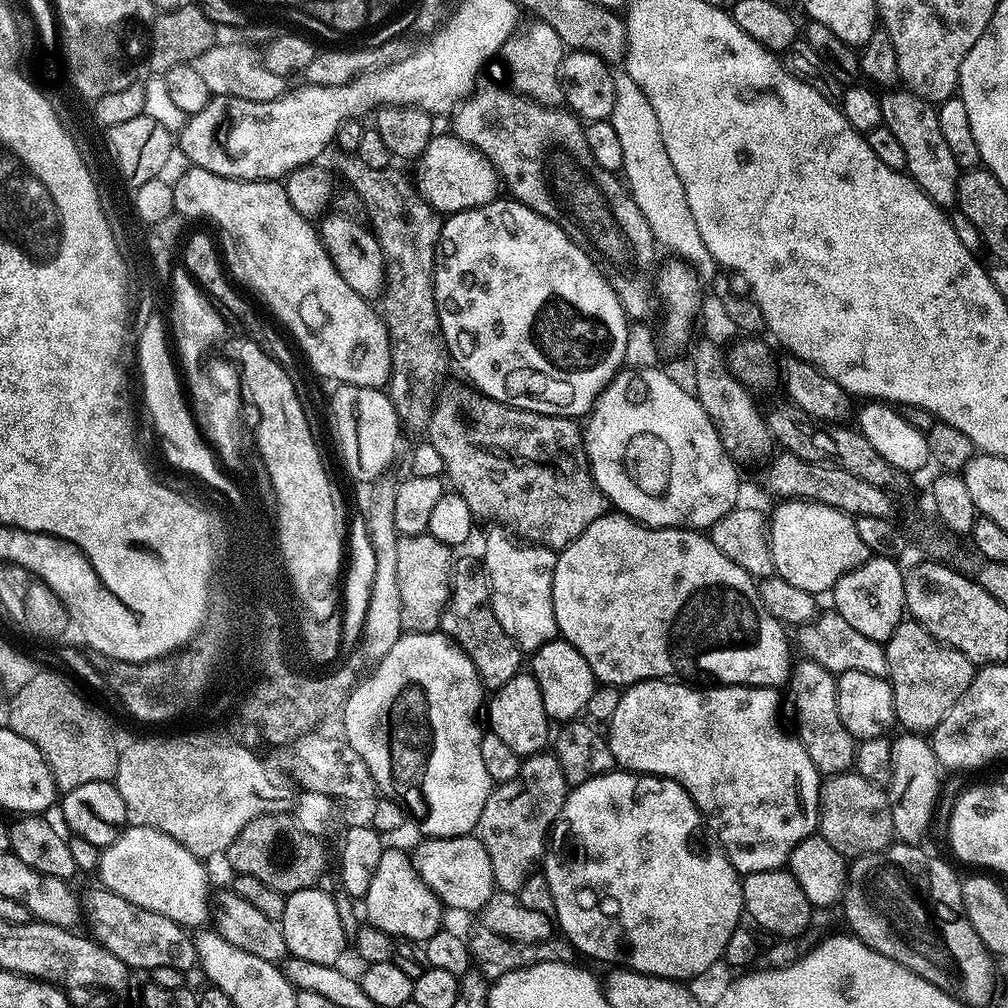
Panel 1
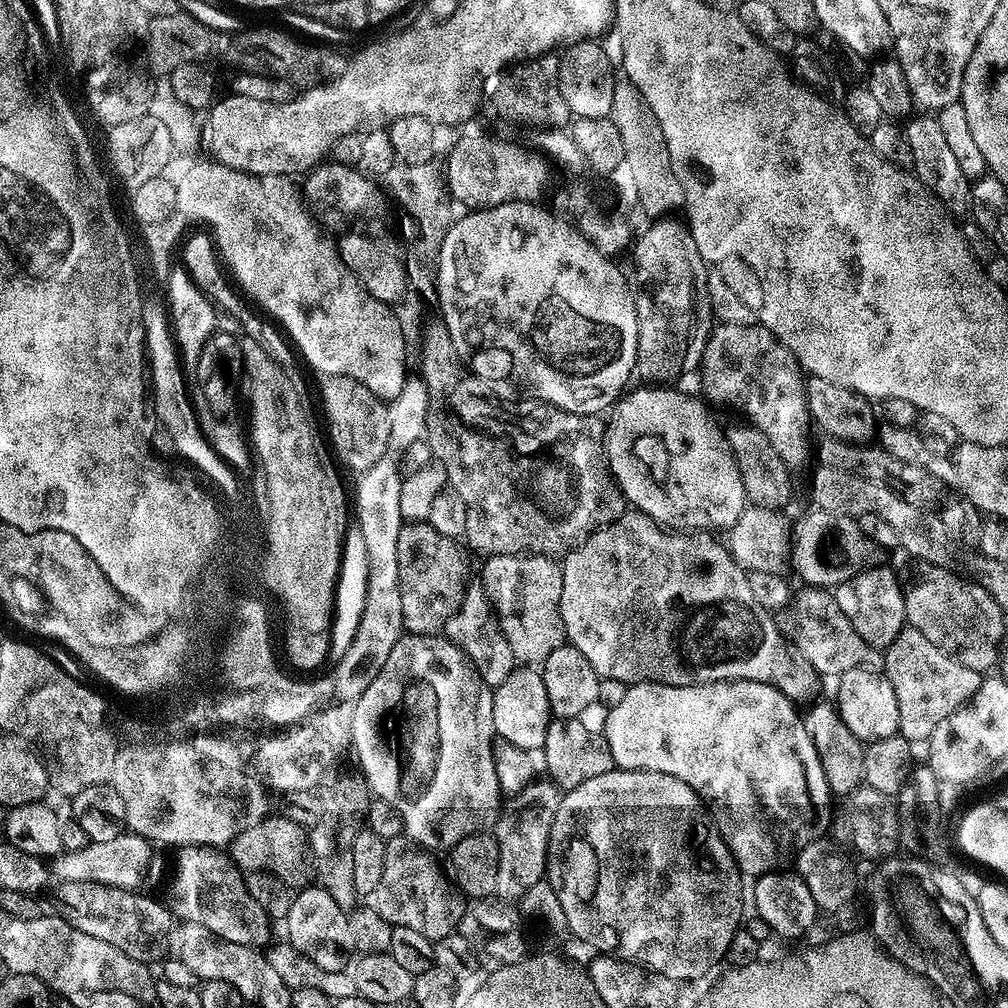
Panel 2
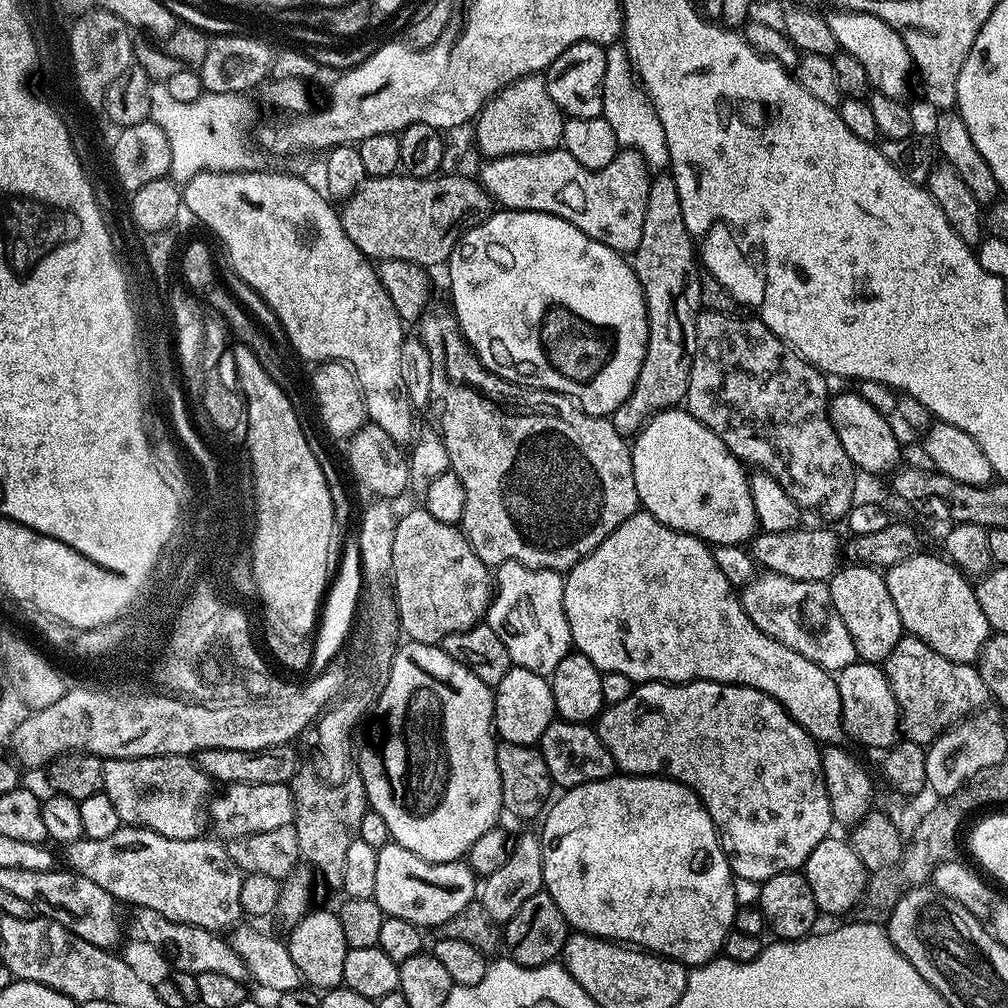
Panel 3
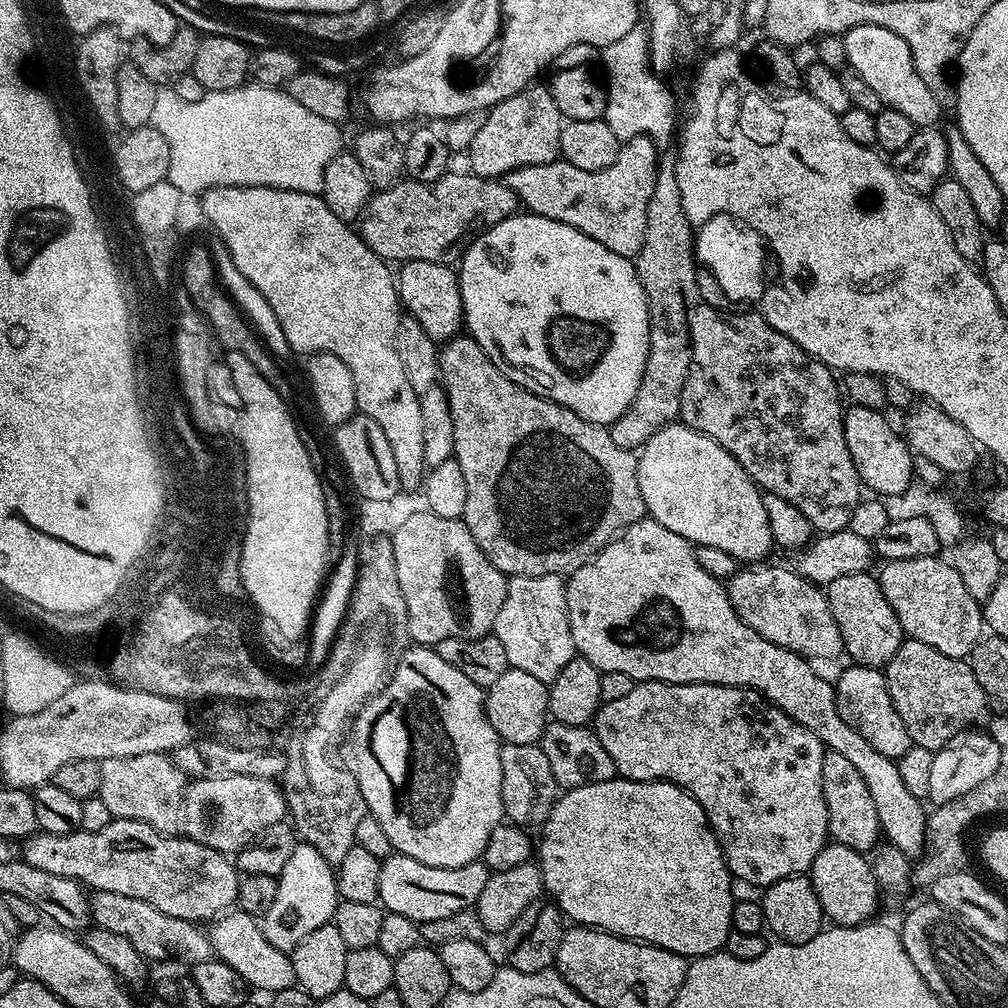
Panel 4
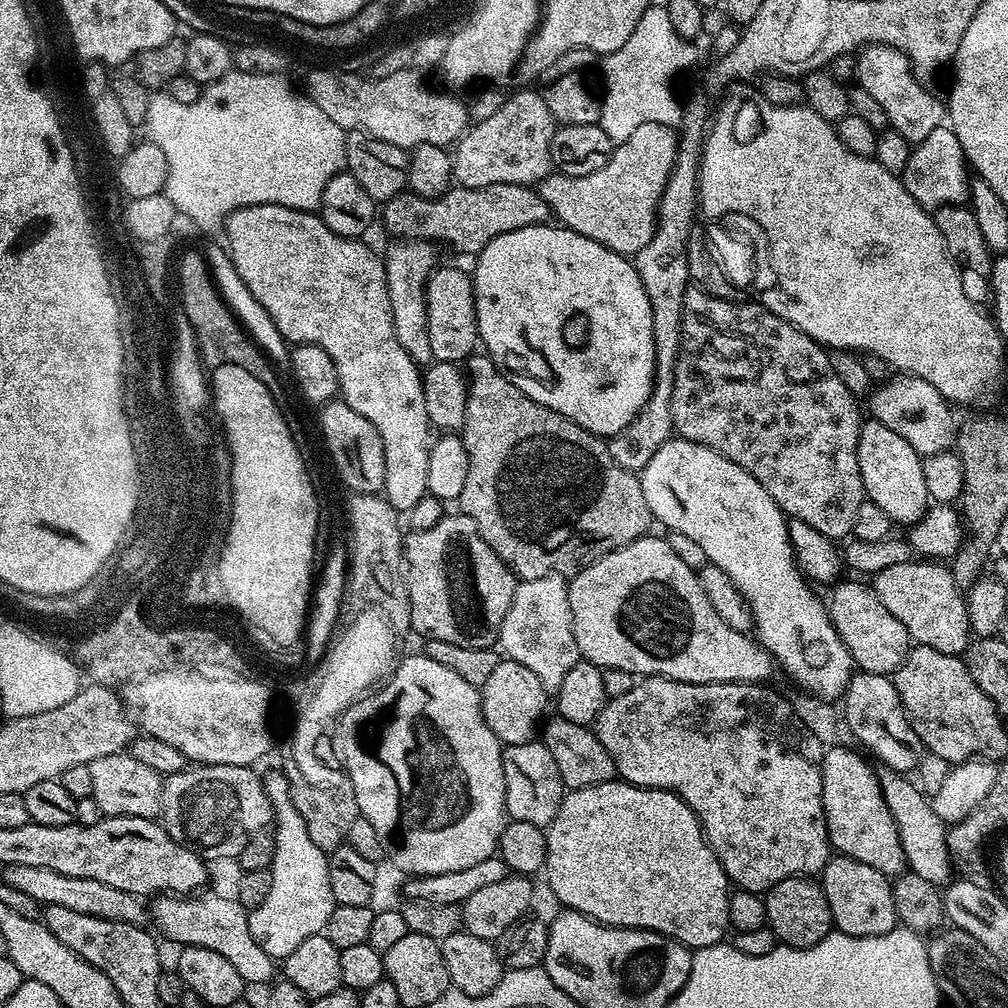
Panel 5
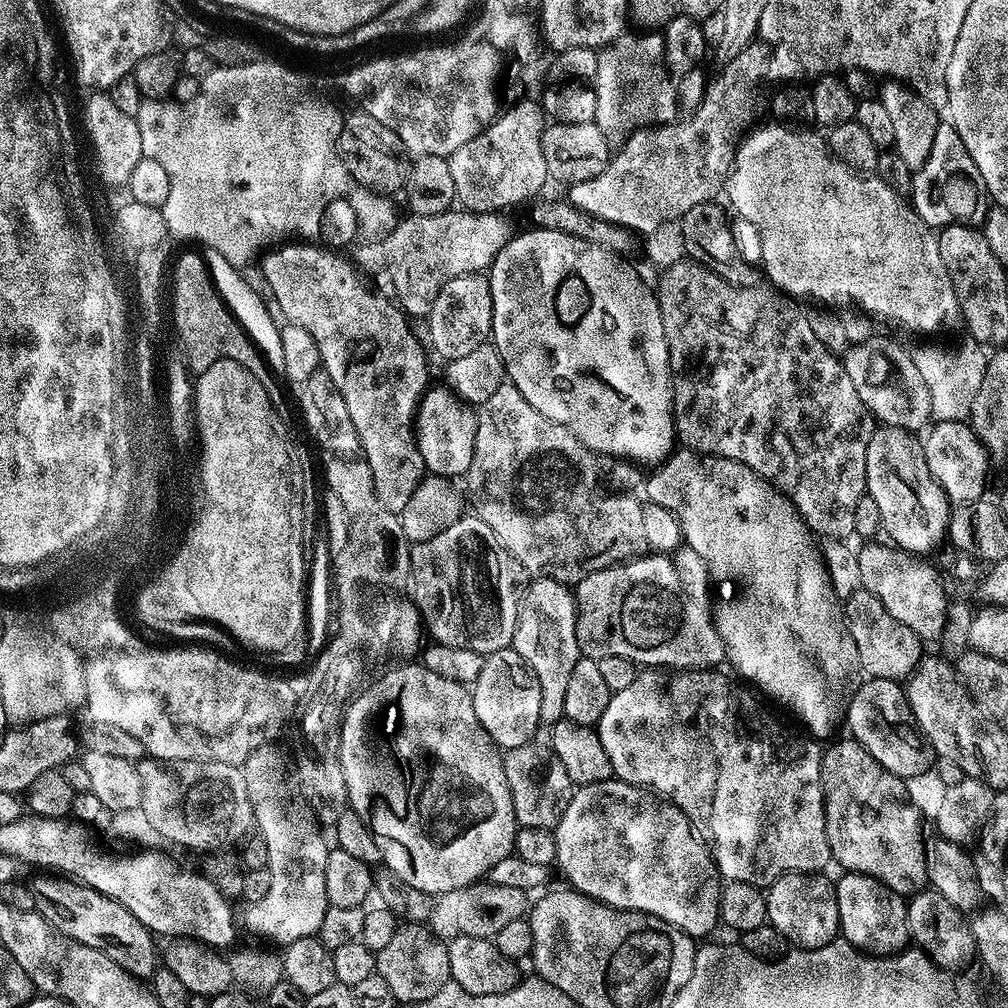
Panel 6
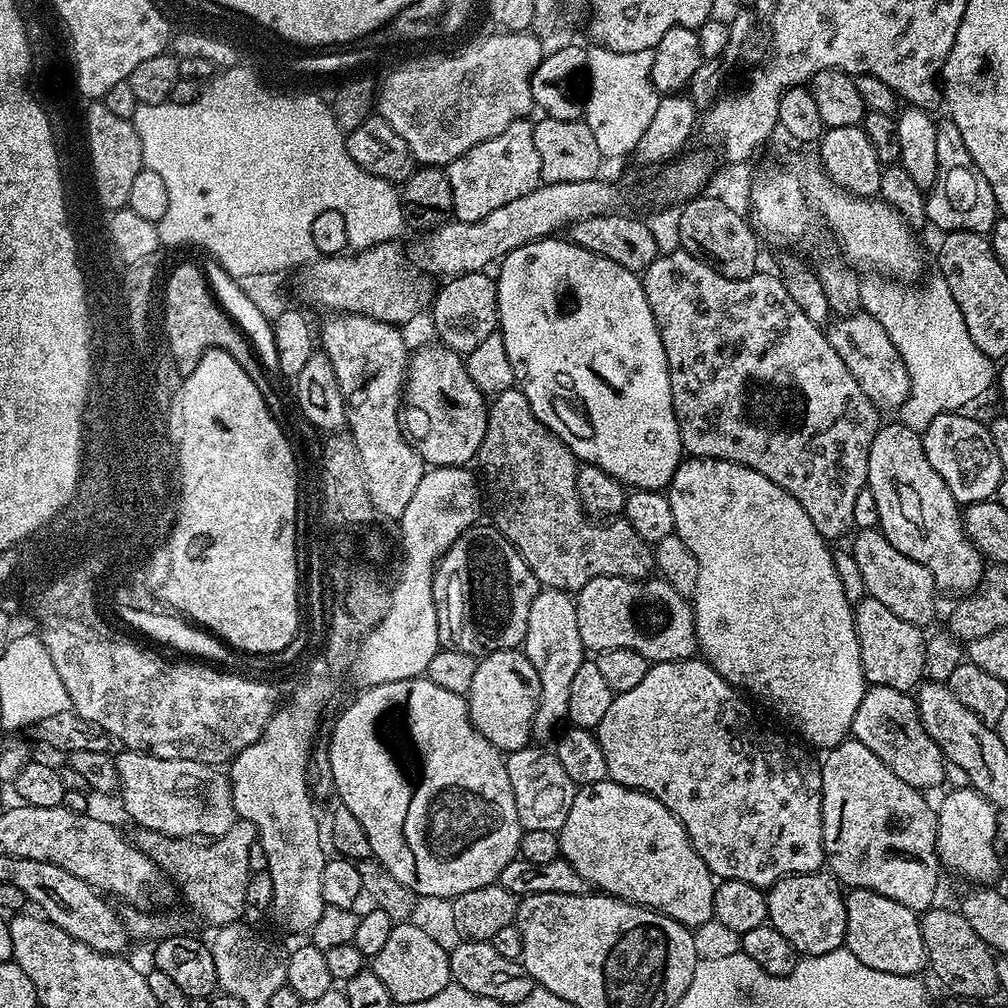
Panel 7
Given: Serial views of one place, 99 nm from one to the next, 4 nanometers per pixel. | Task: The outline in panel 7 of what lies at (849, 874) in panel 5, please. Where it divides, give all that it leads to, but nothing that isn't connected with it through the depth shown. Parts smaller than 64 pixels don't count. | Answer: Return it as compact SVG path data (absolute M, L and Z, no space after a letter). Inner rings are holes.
M865 888L851 889L844 897L844 905L846 906L844 947L850 954L854 954L854 958L858 958L858 962L866 962L866 966L870 966L874 970L882 970L886 974L915 976L925 971L928 963L928 951L922 942L920 916L917 913L902 906L902 902L894 902L894 898L886 898L874 890Z

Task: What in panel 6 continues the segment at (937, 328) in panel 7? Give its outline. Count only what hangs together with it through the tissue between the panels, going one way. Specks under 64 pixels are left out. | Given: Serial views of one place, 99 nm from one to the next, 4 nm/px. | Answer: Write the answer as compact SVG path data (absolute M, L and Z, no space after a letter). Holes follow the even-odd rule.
M972 342L956 353L920 348L912 352L912 360L918 366L918 374L922 374L922 382L926 382L926 390L930 390L933 419L967 421L972 415L974 398L978 398L978 389L982 387L982 374L986 374L985 349Z

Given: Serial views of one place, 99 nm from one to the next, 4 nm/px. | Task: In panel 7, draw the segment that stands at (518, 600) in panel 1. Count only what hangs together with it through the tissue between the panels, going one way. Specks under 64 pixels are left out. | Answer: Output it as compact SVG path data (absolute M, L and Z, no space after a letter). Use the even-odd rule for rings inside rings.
M544 588L536 595L534 602L530 602L530 618L526 622L522 651L530 666L534 666L540 679L540 701L534 714L532 735L537 741L548 742L554 736L552 727L559 720L565 719L570 694L570 678L574 678L578 666L582 666L586 658L582 634L578 634L576 602L569 593L560 592L557 588Z

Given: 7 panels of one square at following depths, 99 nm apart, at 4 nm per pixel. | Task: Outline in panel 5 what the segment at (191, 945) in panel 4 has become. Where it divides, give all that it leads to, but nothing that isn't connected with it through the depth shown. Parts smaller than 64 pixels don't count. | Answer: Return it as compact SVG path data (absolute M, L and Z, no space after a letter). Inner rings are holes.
M9 864L3 869L3 872L3 883L22 890L25 894L30 894L31 898L36 899L41 906L50 904L66 906L68 910L78 910L80 914L90 914L94 918L106 918L127 924L143 925L145 923L145 901L126 890L118 890L115 886L106 886L106 882L94 882L94 878L72 878L70 874L58 874L58 870L46 870L42 866Z

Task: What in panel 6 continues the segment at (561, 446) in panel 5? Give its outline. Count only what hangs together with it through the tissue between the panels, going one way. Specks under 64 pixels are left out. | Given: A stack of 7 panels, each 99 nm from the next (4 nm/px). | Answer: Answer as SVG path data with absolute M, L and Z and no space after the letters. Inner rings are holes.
M510 382L498 386L494 390L494 394L490 394L490 398L486 398L486 402L479 405L476 412L474 458L470 470L466 474L466 481L468 480L466 500L467 503L468 500L472 503L471 511L474 515L482 522L486 522L486 526L490 526L490 530L494 530L494 538L498 538L498 542L502 542L502 546L506 550L510 550L510 554L514 554L514 558L518 558L518 562L522 562L524 571L532 578L557 580L560 584L575 586L582 578L603 568L609 568L611 564L622 564L626 560L634 560L638 556L645 555L649 551L649 547L644 541L641 501L636 501L632 496L603 496L600 493L600 472L596 469L597 457L586 446L582 446L582 442L578 442L578 438L574 438L574 434L570 434L570 430L566 430L564 426L558 426L558 422L550 422L550 418L546 418L542 414L534 414L534 410L530 412L528 422L512 422L512 391L515 389Z

